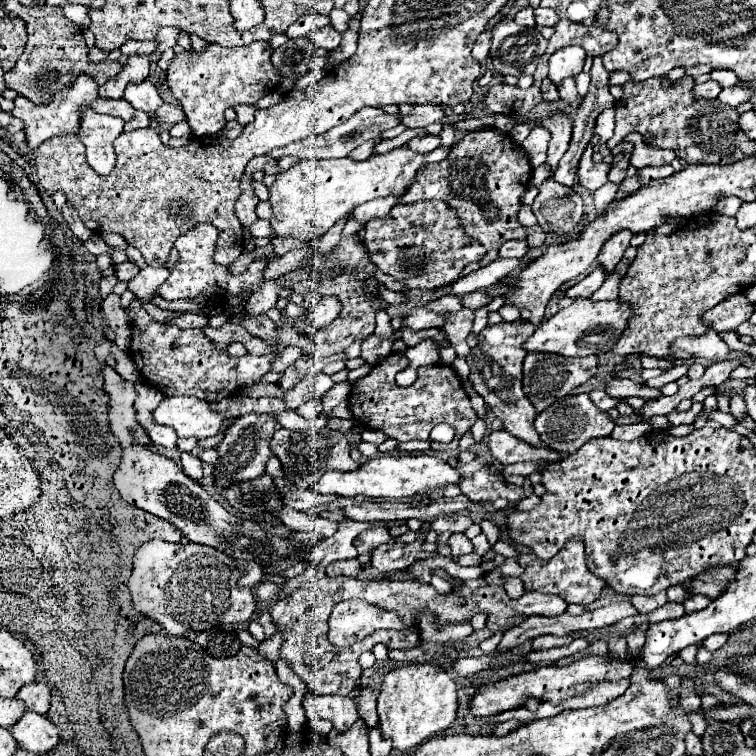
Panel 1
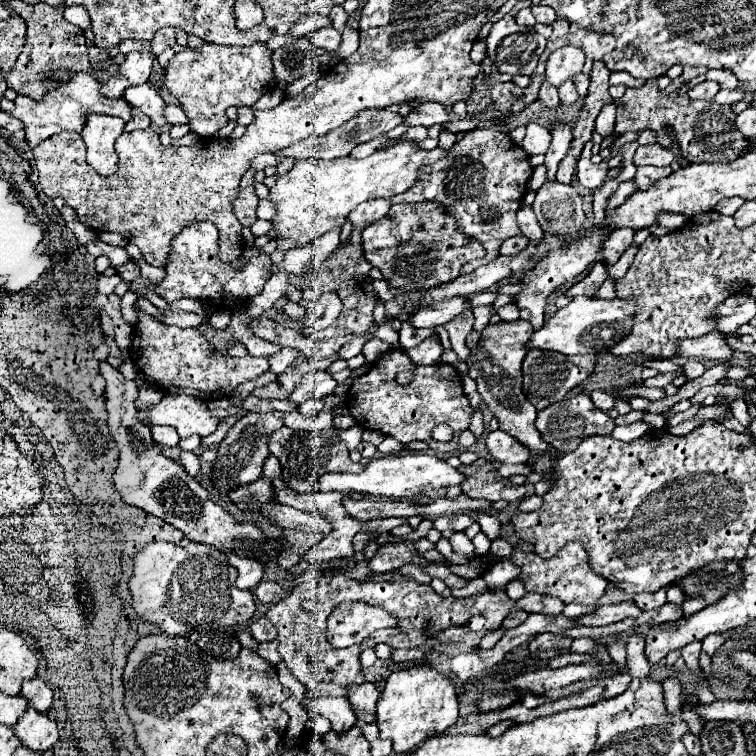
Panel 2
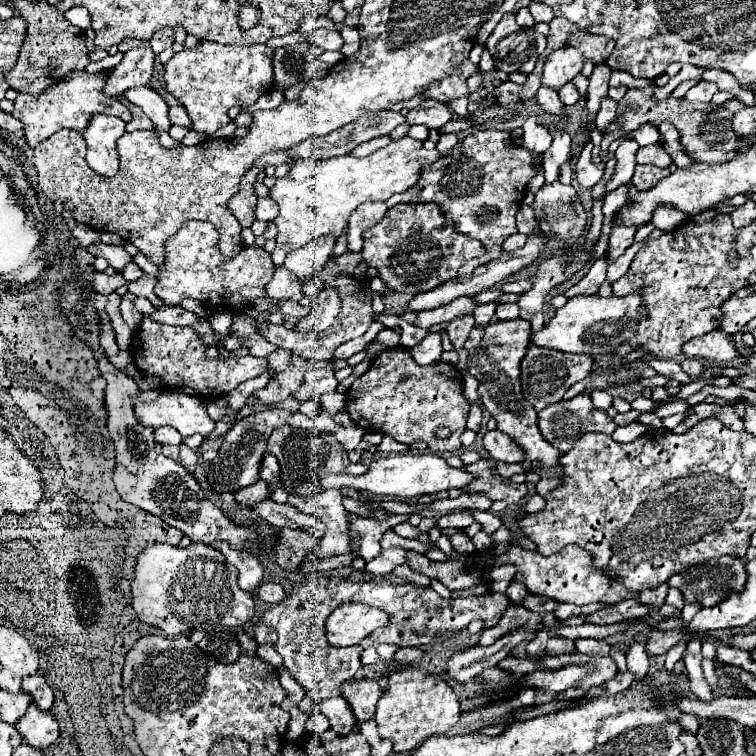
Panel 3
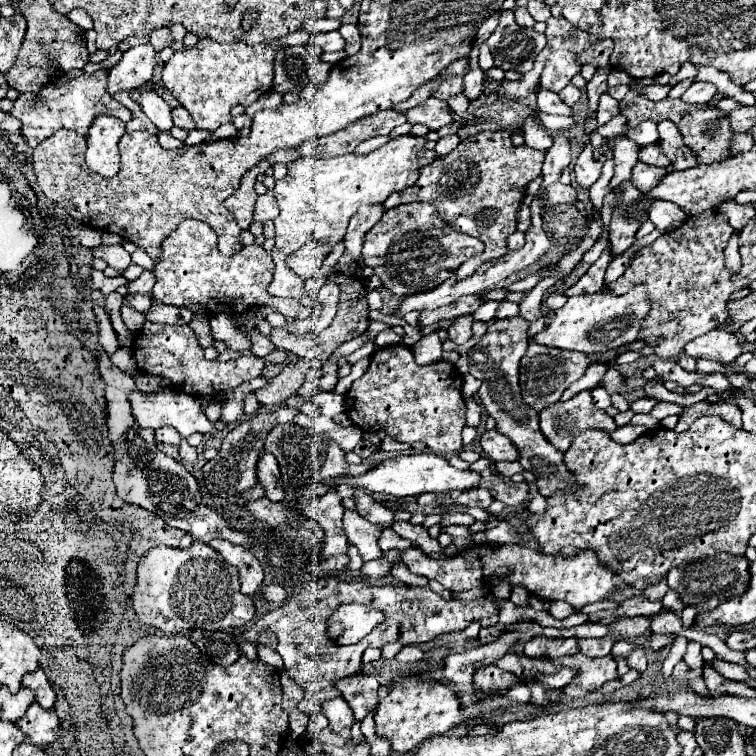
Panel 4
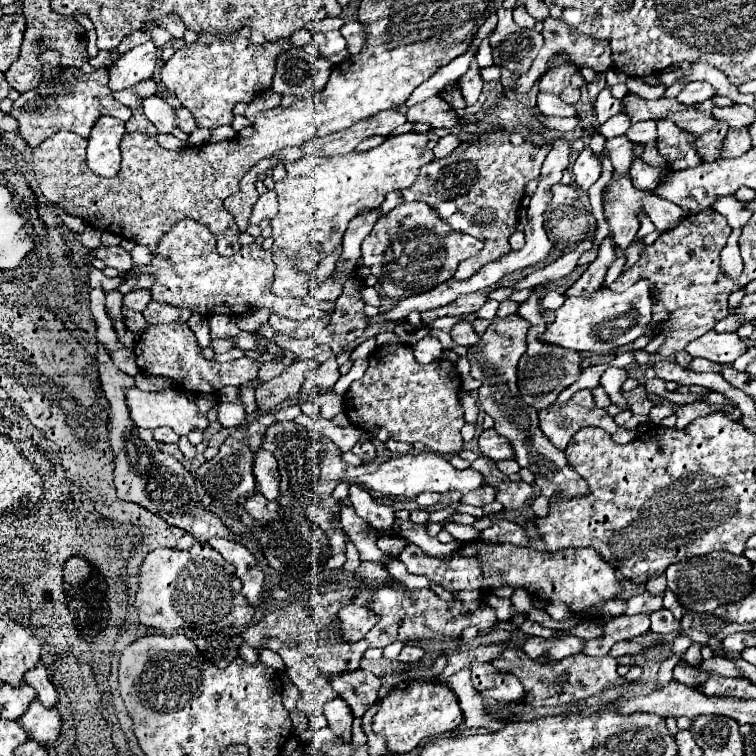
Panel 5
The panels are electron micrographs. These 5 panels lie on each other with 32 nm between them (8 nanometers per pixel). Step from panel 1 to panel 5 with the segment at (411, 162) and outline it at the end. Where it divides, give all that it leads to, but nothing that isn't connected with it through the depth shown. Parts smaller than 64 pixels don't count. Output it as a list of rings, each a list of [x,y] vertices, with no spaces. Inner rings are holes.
[[[406,132],[388,136],[380,146],[368,152],[350,152],[332,158],[304,156],[294,162],[284,162],[286,178],[274,186],[280,210],[272,220],[272,256],[276,264],[272,292],[278,296],[306,296],[308,274],[298,272],[298,252],[304,246],[314,244],[318,248],[318,258],[324,260],[334,254],[340,248],[342,236],[352,218],[362,210],[378,208],[388,192],[412,186],[418,178],[418,170],[432,162],[432,158],[426,134]]]

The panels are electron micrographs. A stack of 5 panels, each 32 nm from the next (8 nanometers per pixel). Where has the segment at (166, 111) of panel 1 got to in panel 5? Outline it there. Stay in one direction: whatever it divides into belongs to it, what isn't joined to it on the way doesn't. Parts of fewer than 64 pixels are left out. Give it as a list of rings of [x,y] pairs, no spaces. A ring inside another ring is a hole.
[[[178,108],[176,110],[176,116],[178,116],[178,128],[182,130],[182,132],[186,132],[186,134],[192,134],[196,128],[198,128],[198,124],[196,124],[196,120],[194,120],[194,116],[190,114],[190,110],[186,110],[186,108]]]

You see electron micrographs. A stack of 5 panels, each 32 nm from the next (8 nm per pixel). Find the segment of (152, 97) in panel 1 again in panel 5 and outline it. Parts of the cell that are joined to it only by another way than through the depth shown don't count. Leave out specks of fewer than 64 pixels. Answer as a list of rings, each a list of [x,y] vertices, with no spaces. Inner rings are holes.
[[[150,96],[142,102],[146,118],[156,126],[160,134],[170,134],[176,128],[176,110],[160,96]]]

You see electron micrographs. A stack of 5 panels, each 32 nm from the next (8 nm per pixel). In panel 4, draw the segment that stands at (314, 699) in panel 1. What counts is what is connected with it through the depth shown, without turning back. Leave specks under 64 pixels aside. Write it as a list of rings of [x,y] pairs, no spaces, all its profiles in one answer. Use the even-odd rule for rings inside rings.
[[[332,698],[328,702],[322,704],[322,712],[324,716],[330,720],[330,730],[334,730],[336,734],[340,734],[342,738],[350,738],[350,728],[354,724],[354,716],[350,706],[346,704],[344,698]]]

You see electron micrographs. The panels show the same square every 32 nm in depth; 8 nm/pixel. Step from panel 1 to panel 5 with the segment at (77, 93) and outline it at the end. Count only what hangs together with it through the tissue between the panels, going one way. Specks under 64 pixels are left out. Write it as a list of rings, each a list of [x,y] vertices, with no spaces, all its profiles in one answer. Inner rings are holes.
[[[44,40],[38,42],[40,46],[40,62],[44,66],[44,76],[38,88],[24,92],[10,112],[18,120],[18,132],[28,142],[28,146],[36,148],[46,138],[60,130],[74,132],[82,138],[90,136],[92,126],[102,116],[114,116],[122,122],[128,122],[132,112],[128,106],[120,104],[112,90],[108,88],[108,70],[98,70],[92,74],[84,74],[80,68],[66,68],[60,64],[60,52],[46,48]]]

